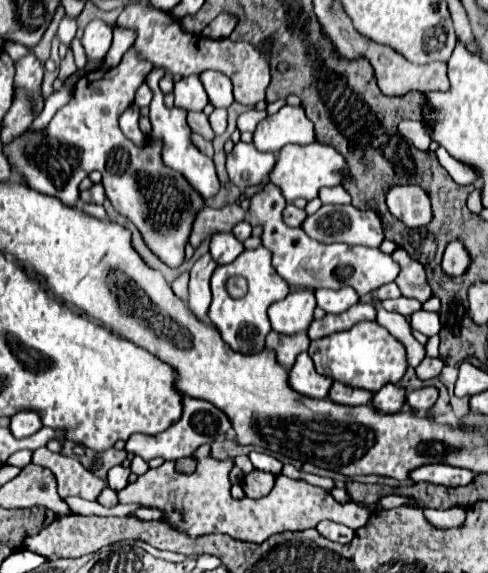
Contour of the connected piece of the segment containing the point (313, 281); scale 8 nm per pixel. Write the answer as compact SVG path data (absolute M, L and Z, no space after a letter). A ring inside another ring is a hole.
M266 184L262 192L252 196L250 206L250 224L262 226L262 244L272 252L272 268L288 282L290 288L330 288L340 290L344 286L352 286L360 296L370 290L394 282L398 276L398 264L390 258L390 254L380 252L378 248L368 246L348 246L348 244L322 244L318 240L308 238L300 228L290 228L282 222L282 210L286 200L278 192L274 184Z

